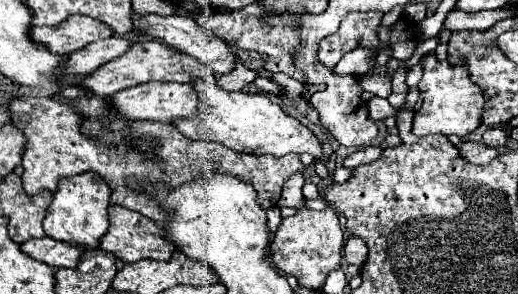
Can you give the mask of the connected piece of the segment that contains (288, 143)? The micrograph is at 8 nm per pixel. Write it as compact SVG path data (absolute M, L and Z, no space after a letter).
M214 74L196 78L194 80L196 90L202 98L202 112L198 118L186 118L178 120L176 128L192 140L210 140L220 142L224 146L230 146L238 152L248 154L272 154L276 158L282 158L290 152L296 154L312 154L314 158L322 156L322 144L320 140L296 118L288 116L276 102L272 102L262 92L226 92L216 86Z

